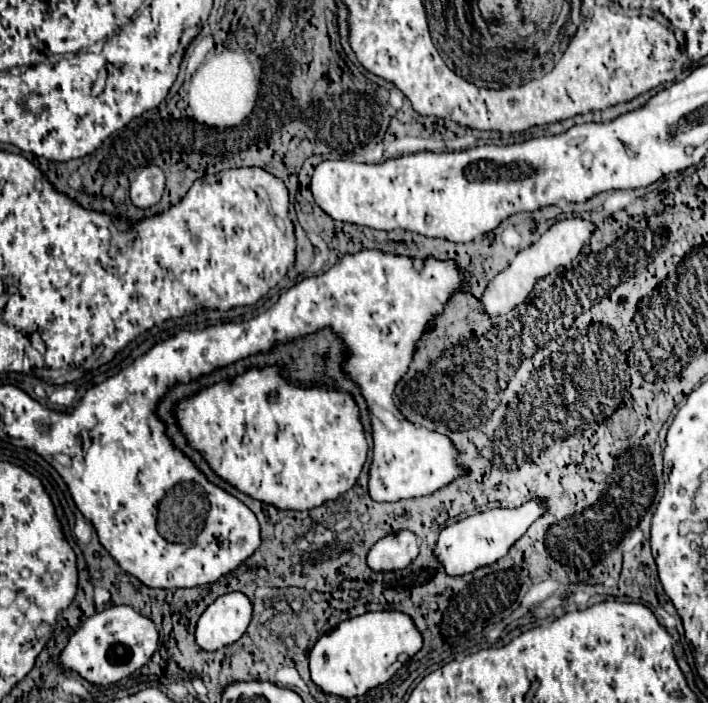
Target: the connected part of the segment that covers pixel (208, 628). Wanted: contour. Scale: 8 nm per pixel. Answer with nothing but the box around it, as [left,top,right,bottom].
[196,592,252,652]

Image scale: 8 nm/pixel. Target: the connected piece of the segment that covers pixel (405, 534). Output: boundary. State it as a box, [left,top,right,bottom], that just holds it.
[368,530,418,570]

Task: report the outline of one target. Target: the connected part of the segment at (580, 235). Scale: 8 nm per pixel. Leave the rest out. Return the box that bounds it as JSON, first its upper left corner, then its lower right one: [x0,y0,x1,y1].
[480,218,596,318]

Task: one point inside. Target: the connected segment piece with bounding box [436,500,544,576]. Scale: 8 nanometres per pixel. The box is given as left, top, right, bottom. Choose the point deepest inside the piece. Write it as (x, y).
(480, 540)

